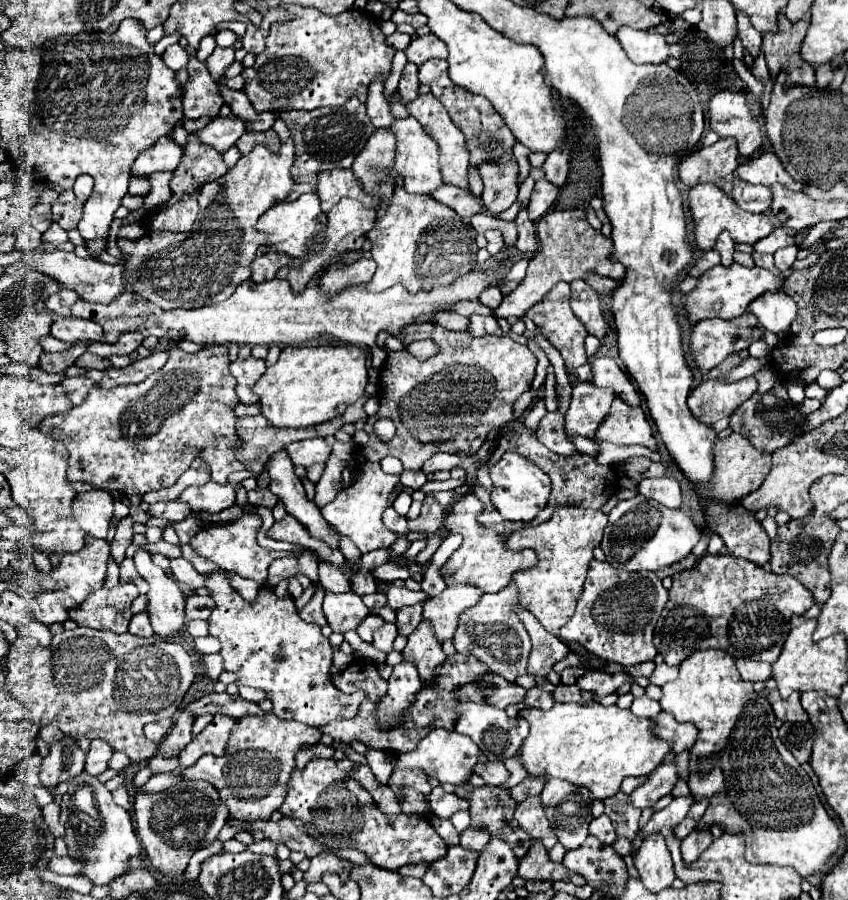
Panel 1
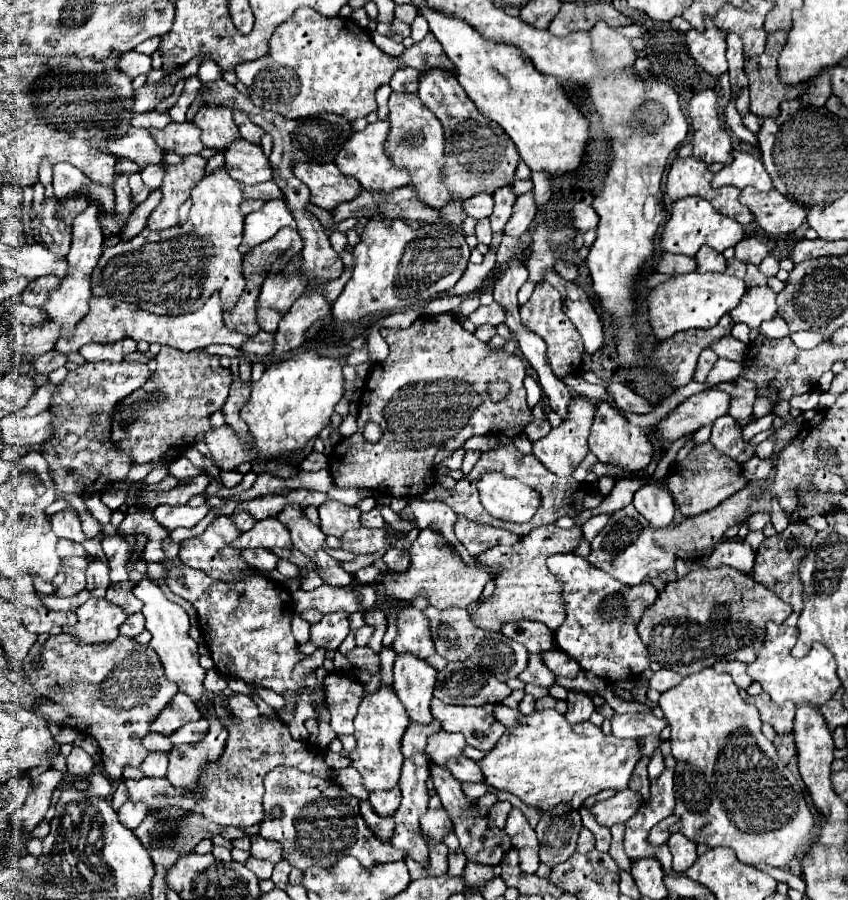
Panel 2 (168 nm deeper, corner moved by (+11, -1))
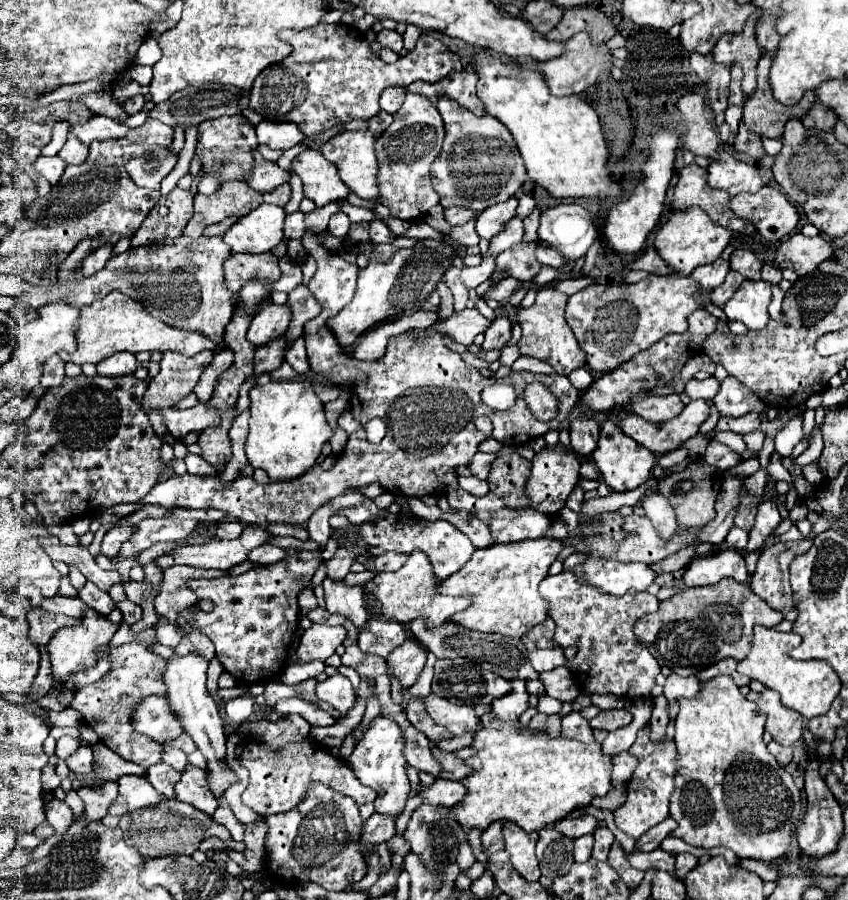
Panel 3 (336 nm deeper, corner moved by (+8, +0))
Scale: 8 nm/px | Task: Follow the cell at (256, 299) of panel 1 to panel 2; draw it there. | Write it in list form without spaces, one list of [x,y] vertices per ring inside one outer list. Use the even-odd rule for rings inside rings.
[[[213,294],[207,300],[203,310],[183,314],[183,316],[155,316],[155,314],[139,310],[133,304],[101,296],[101,298],[91,298],[89,314],[77,324],[75,336],[69,342],[57,342],[55,350],[69,354],[69,352],[79,352],[81,346],[85,346],[89,342],[111,344],[111,342],[119,342],[123,338],[133,338],[135,342],[145,340],[149,344],[167,344],[181,352],[193,352],[193,350],[205,348],[209,344],[229,344],[233,348],[241,348],[241,344],[247,340],[245,334],[233,332],[223,324],[223,312],[221,312],[217,294]]]

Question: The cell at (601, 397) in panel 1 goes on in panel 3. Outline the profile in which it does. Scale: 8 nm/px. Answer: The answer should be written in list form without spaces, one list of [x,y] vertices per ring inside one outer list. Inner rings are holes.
[[[562,443],[546,445],[544,451],[536,453],[532,459],[532,473],[526,485],[530,505],[534,505],[536,511],[542,511],[546,515],[556,515],[564,507],[570,491],[576,487],[580,479],[580,465],[582,465],[582,457],[570,445],[562,445]]]

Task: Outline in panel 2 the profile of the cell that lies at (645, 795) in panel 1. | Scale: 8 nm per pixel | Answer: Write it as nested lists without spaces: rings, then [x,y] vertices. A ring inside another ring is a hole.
[[[621,790],[613,798],[593,804],[589,812],[599,824],[613,826],[627,822],[641,808],[641,804],[643,804],[641,794],[627,794],[627,790]]]

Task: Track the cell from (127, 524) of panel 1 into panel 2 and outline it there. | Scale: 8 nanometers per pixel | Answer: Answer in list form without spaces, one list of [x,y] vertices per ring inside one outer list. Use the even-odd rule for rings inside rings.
[[[101,560],[87,566],[87,590],[91,598],[103,598],[109,588],[109,566]]]

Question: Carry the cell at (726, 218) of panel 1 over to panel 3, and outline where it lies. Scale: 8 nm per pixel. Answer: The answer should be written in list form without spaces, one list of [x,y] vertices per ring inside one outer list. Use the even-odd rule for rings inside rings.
[[[690,207],[684,211],[672,213],[672,217],[658,229],[656,239],[654,239],[654,247],[660,253],[660,257],[664,261],[668,261],[668,265],[676,273],[690,275],[698,265],[702,265],[702,263],[706,265],[710,261],[716,261],[720,257],[720,253],[726,249],[726,245],[730,243],[730,239],[732,239],[732,231],[728,227],[712,223],[704,209]]]

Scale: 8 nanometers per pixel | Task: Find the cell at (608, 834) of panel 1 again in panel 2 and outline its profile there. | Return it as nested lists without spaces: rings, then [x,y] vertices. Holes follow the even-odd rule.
[[[583,828],[581,834],[579,834],[577,852],[579,852],[579,854],[587,854],[587,852],[591,852],[593,848],[595,848],[595,838],[593,838],[593,834],[591,834],[587,828]]]

